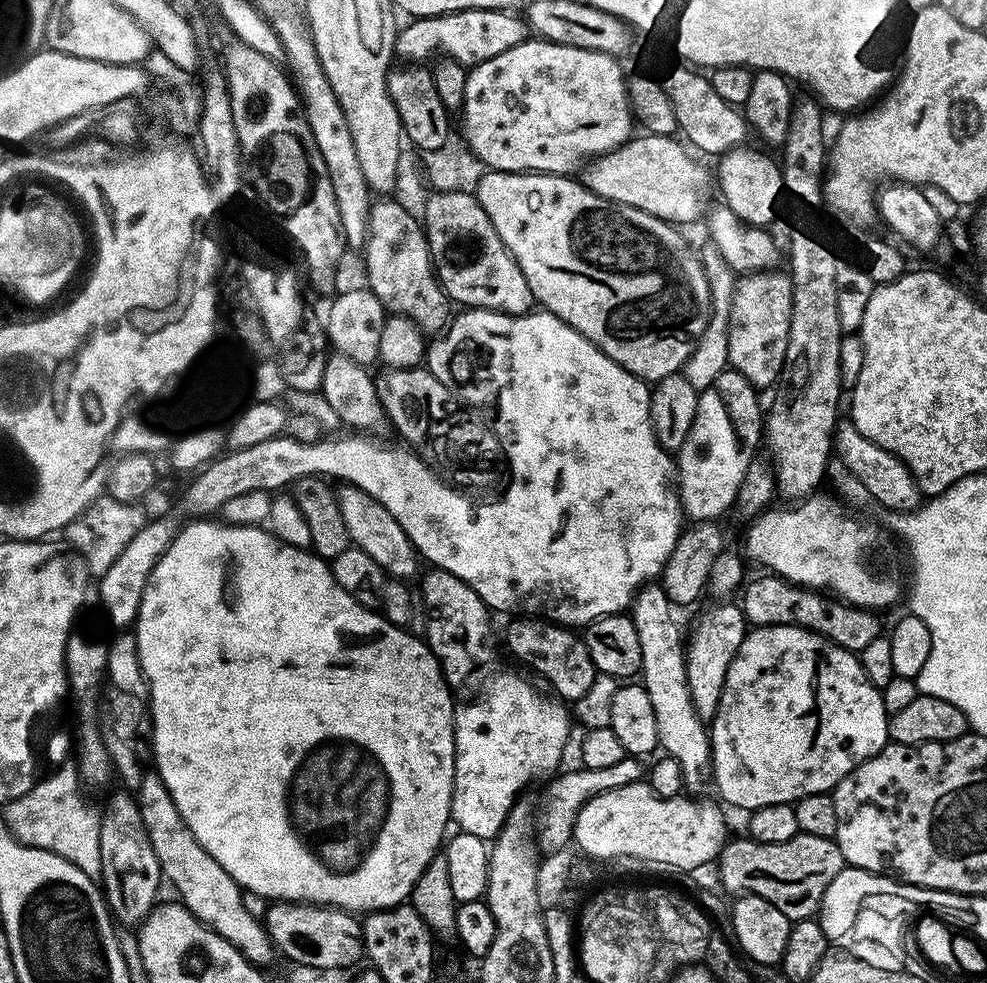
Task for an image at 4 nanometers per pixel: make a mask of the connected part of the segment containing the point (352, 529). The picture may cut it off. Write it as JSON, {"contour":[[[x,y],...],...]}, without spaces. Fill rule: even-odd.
{"contour":[[[341,483],[339,487],[335,489],[336,501],[342,510],[342,522],[346,522],[349,541],[355,547],[366,550],[366,554],[370,554],[370,558],[374,558],[374,562],[378,562],[378,566],[383,568],[389,577],[403,582],[410,581],[412,575],[417,575],[418,553],[402,526],[390,514],[390,510],[386,510],[382,502],[366,494],[366,490],[345,483]]]}

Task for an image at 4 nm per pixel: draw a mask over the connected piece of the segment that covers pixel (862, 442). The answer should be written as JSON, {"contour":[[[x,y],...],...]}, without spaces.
{"contour":[[[840,418],[836,422],[836,431],[834,433],[834,452],[840,460],[843,467],[862,486],[868,488],[869,497],[877,500],[884,508],[889,508],[889,513],[899,514],[901,512],[914,512],[922,503],[922,493],[914,474],[902,461],[890,450],[870,442],[858,426],[850,418]]]}

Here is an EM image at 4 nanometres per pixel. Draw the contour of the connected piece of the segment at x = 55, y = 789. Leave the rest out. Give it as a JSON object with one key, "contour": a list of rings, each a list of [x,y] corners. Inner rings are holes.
{"contour":[[[71,763],[53,767],[43,778],[37,779],[36,785],[26,794],[11,797],[2,818],[16,839],[31,848],[41,848],[66,858],[66,862],[78,866],[89,879],[99,881],[102,870],[100,816],[80,793],[80,774],[77,765]]]}

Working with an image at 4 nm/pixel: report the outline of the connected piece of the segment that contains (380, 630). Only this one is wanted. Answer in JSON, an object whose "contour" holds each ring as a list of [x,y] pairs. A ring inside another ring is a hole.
{"contour":[[[196,518],[185,523],[179,534],[170,542],[166,554],[154,566],[150,578],[146,582],[146,590],[142,590],[142,602],[136,622],[134,633],[137,640],[137,654],[141,662],[141,670],[148,683],[148,695],[152,704],[152,748],[156,751],[155,771],[162,778],[166,790],[174,798],[174,806],[182,814],[186,826],[194,834],[194,838],[212,855],[234,878],[245,893],[253,892],[256,896],[265,896],[268,902],[295,902],[298,904],[326,904],[329,908],[342,908],[349,914],[367,914],[377,912],[383,908],[394,908],[397,904],[405,903],[412,895],[412,887],[418,882],[418,878],[433,857],[438,854],[442,841],[450,828],[452,814],[452,791],[454,790],[454,766],[456,765],[456,747],[454,746],[454,703],[452,704],[453,689],[444,680],[438,658],[428,649],[427,643],[416,636],[411,636],[408,630],[385,620],[379,611],[364,608],[338,582],[334,582],[334,574],[329,561],[323,560],[315,552],[307,548],[295,548],[272,535],[264,526],[250,524],[225,524],[216,518]]]}

